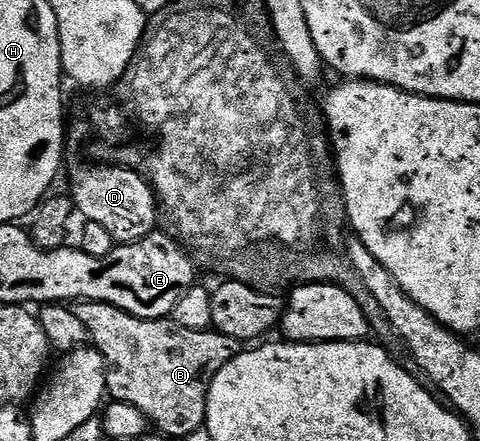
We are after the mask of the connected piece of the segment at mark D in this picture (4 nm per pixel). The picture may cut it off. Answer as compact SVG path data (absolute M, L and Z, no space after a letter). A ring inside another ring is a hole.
M84 165L72 168L69 191L80 219L101 224L119 244L146 238L156 229L157 199L150 181L142 173L128 170L126 166Z

